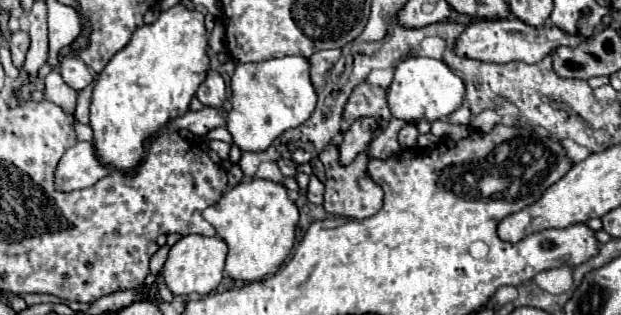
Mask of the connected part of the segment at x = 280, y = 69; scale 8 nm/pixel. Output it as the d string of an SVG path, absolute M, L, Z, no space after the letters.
M302 55L270 59L254 65L236 65L232 75L232 109L228 131L244 151L264 151L280 133L302 125L316 107L316 89L310 81L310 61Z

